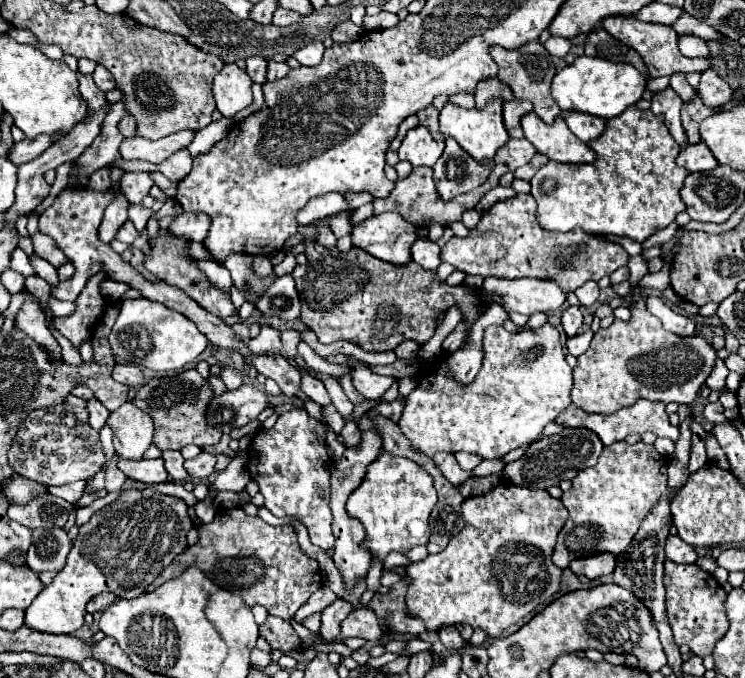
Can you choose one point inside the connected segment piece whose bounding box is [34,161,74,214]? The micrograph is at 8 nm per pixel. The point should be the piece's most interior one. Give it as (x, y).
(61, 180)

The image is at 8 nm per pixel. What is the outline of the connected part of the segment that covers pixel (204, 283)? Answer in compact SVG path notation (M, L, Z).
M168 229L158 231L158 237L154 239L154 243L150 243L150 253L148 257L144 257L144 267L156 275L160 281L166 281L168 285L176 285L180 287L184 293L188 293L194 301L198 301L198 305L202 305L206 311L218 315L218 317L228 317L236 313L236 307L230 301L230 295L224 293L222 289L218 289L216 285L212 285L208 281L208 277L198 269L196 259L190 257L188 253L188 239L174 235Z

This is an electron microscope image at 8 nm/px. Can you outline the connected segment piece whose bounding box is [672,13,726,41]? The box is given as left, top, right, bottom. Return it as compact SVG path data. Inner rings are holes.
M684 13L684 15L674 23L672 29L674 29L678 35L696 35L696 37L700 37L700 39L704 39L704 41L726 41L726 37L724 37L722 33L718 33L718 31L712 29L710 25L698 21L698 19L694 19L694 17L690 17L688 13Z

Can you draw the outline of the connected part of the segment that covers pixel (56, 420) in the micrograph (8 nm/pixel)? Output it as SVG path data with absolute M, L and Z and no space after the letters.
M66 403L36 409L22 421L18 435L8 451L14 471L30 481L44 485L64 485L80 479L92 479L106 463L104 447L98 431L90 429L84 407L70 407Z

